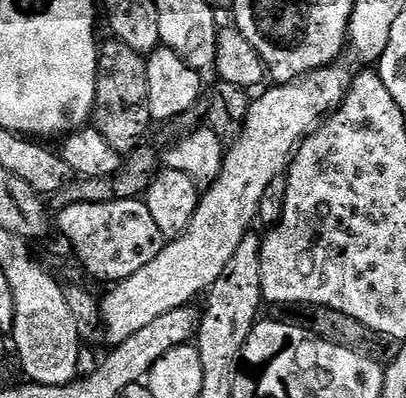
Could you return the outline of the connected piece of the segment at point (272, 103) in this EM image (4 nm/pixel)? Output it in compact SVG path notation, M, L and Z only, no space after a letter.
M333 63L323 69L316 69L312 73L307 73L305 77L299 77L297 81L286 81L273 84L273 89L265 88L260 98L253 100L248 106L248 114L244 120L244 126L240 129L240 136L227 146L224 154L224 166L222 171L216 176L215 181L203 190L198 207L194 211L194 219L190 219L188 229L181 237L169 240L164 249L142 271L134 271L130 279L115 282L112 289L100 301L100 320L103 328L108 333L108 345L115 347L134 331L142 331L154 319L166 315L183 305L192 305L195 297L207 294L208 288L226 271L226 263L234 256L234 250L238 243L253 228L257 220L256 212L258 203L262 199L262 191L266 191L266 186L276 177L285 176L286 170L292 164L292 155L296 151L297 145L304 138L309 137L314 130L319 129L322 122L329 115L339 109L344 101L344 96L348 94L348 89L352 86L353 70L339 69L339 64Z

